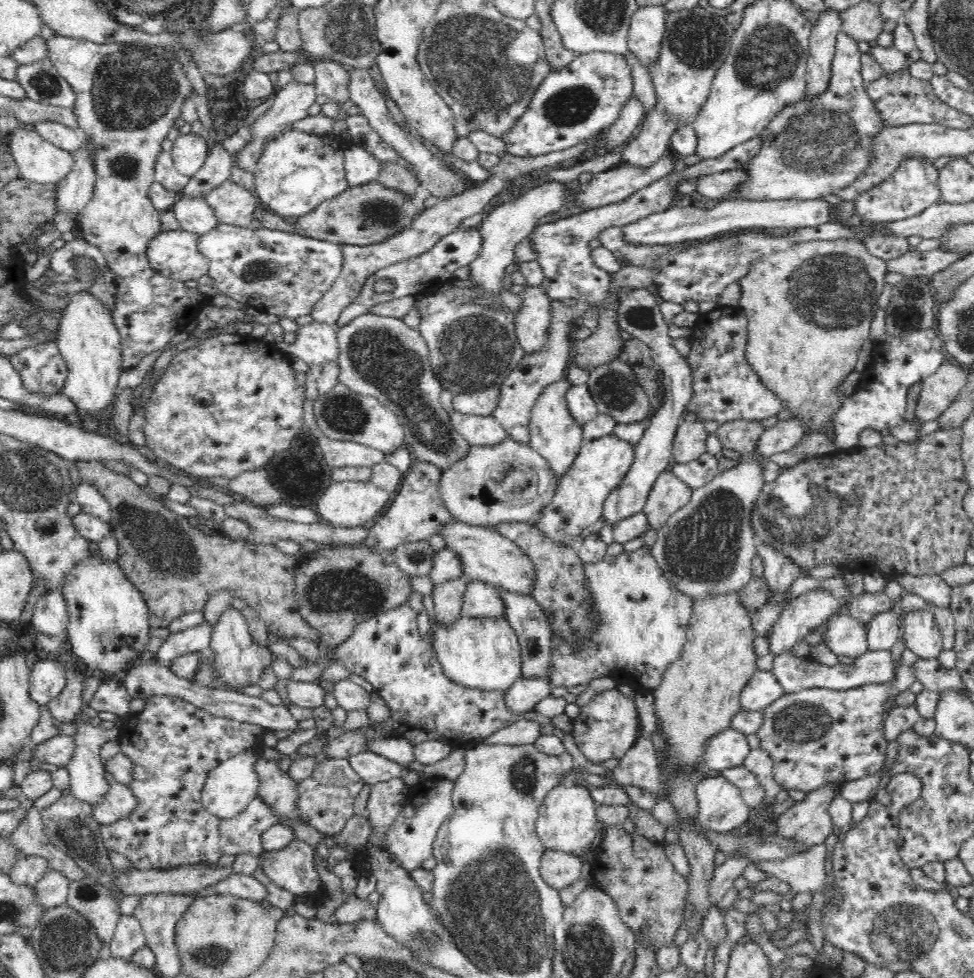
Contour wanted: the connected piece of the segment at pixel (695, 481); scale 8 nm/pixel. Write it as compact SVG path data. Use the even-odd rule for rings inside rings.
M705 453L694 460L694 462L688 462L686 464L676 463L671 470L682 482L685 482L696 490L702 488L707 482L710 482L718 472L718 457Z

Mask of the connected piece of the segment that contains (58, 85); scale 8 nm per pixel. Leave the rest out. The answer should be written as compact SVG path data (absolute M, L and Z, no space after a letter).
M49 58L19 65L16 80L30 100L62 108L75 106L77 96L74 89Z

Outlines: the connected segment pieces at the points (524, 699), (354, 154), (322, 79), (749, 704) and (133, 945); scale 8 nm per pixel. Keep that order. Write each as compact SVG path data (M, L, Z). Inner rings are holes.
M524 679L516 680L514 685L507 691L505 703L508 711L512 714L522 715L535 711L540 700L551 696L553 686L546 679Z
M346 144L343 159L346 179L350 187L368 184L378 179L381 163L364 147Z
M317 59L315 66L315 86L319 94L325 94L328 100L341 104L350 99L350 73L341 63L330 59Z
M757 671L741 693L741 708L764 711L785 693L772 672Z
M121 915L118 921L114 938L107 947L106 953L114 958L131 960L136 952L140 952L140 949L146 946L146 937L134 915Z

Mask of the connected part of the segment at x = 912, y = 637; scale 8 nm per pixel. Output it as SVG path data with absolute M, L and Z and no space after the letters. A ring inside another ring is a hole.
M918 609L901 614L904 620L902 639L908 650L920 659L938 659L943 651L942 631L935 621L934 611Z

